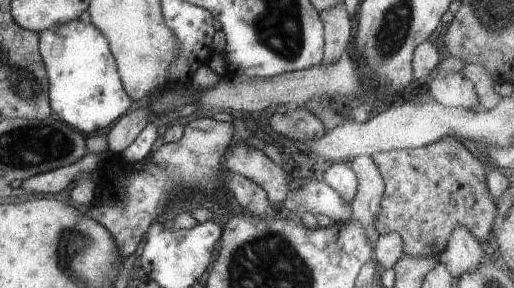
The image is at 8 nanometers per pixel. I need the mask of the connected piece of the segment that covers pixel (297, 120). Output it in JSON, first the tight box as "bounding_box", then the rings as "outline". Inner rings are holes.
{"bounding_box":[270,106,329,142],"outline":[[[301,106],[285,114],[273,112],[270,126],[280,135],[302,142],[308,138],[322,137],[329,132],[315,113]]]}

